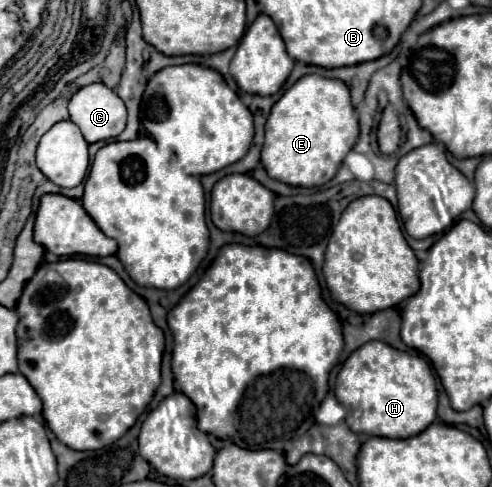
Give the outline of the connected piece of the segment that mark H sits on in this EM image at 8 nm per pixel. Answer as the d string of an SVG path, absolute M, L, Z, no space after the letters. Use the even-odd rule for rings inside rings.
M369 341L349 355L335 381L335 397L347 409L345 421L355 433L387 439L407 439L419 435L437 419L437 387L429 363L419 355L397 351L383 341Z

